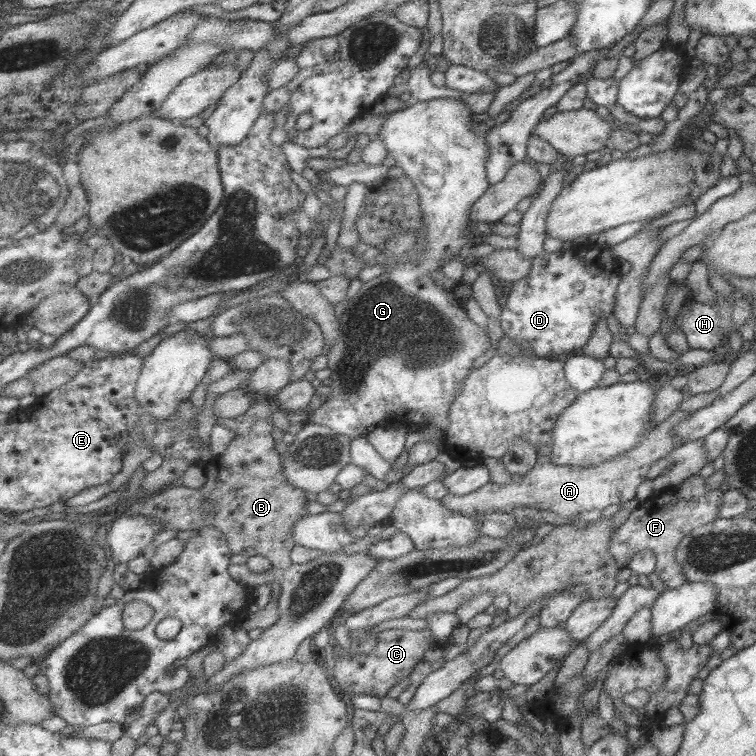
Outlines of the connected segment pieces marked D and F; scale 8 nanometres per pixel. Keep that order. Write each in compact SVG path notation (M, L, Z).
M585 242L556 252L539 252L530 260L529 273L511 283L507 304L500 308L500 327L505 336L517 346L525 348L535 357L564 357L570 352L580 351L595 328L599 318L607 318L614 309L615 293L620 280L619 259L614 257L609 245L597 246Z
M699 474L688 476L675 486L669 486L657 494L651 494L640 501L623 524L611 534L607 544L609 555L617 561L619 568L624 568L637 551L652 550L655 557L654 572L659 580L668 588L679 586L685 582L685 576L675 562L675 547L691 529L703 526L715 520L715 517L719 517L717 511L721 507L721 495L723 492L719 488L709 490L705 486L705 478Z

